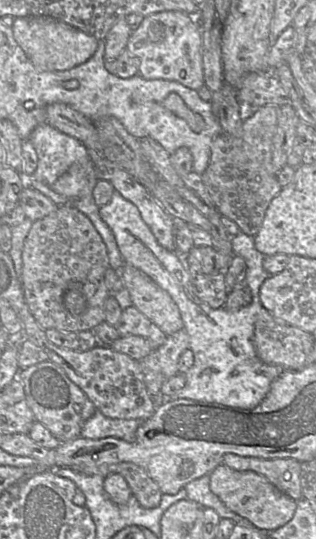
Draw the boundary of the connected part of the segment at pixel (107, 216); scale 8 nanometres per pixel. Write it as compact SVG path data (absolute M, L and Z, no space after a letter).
M115 190L110 201L99 207L99 214L112 231L125 264L145 273L171 296L189 335L189 349L194 354L194 363L185 373L185 386L168 399L191 399L240 409L255 408L269 392L271 383L284 370L264 363L258 357L253 342L255 322L263 308L260 288L270 276L263 267L266 256L255 248L254 237L239 232L231 238L234 255L242 257L246 263L244 283L251 290L251 303L237 311L229 311L224 307L214 309L194 293L183 257L158 243L133 203Z

